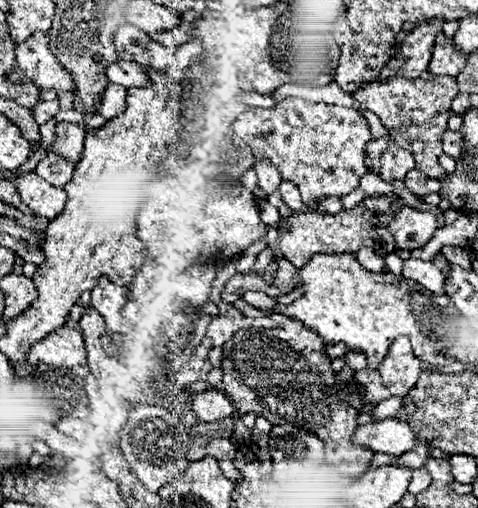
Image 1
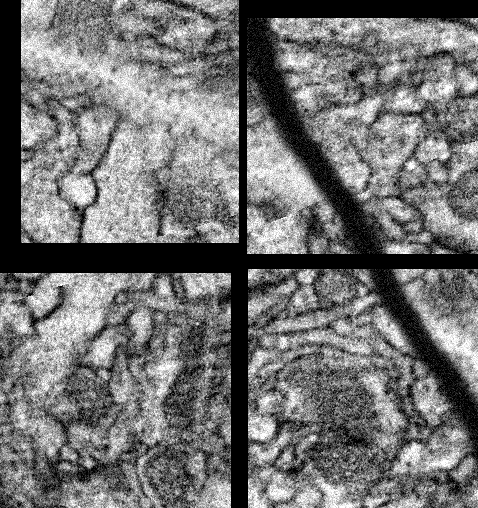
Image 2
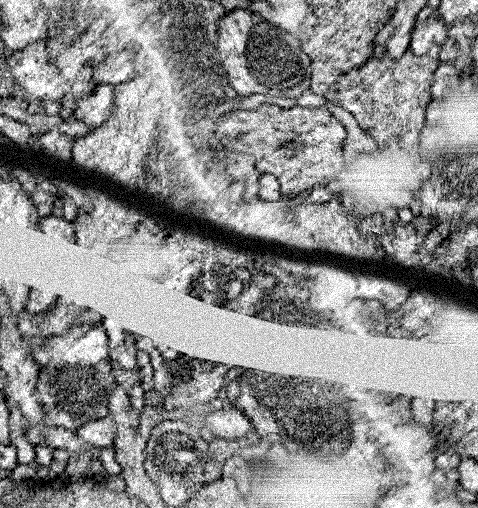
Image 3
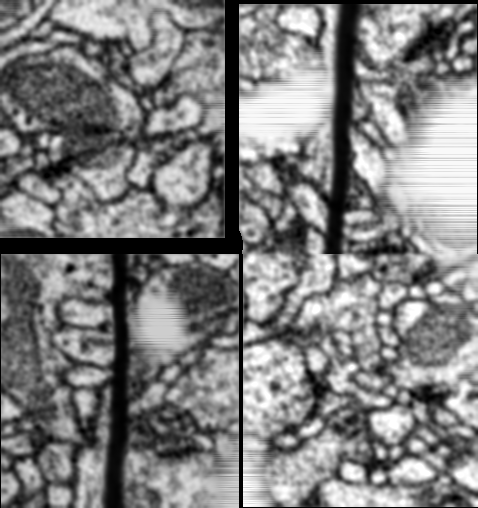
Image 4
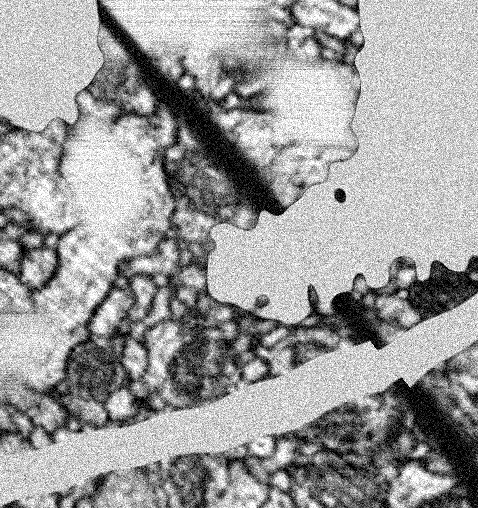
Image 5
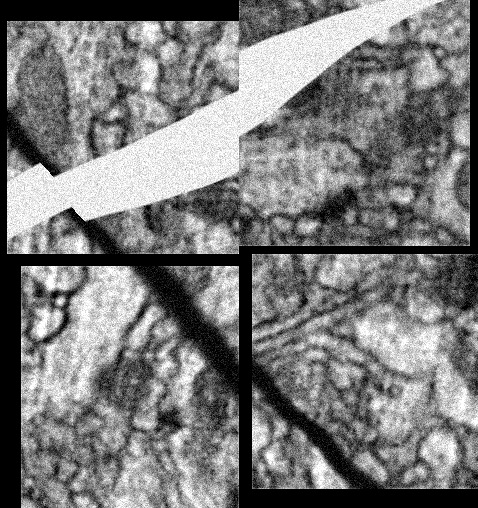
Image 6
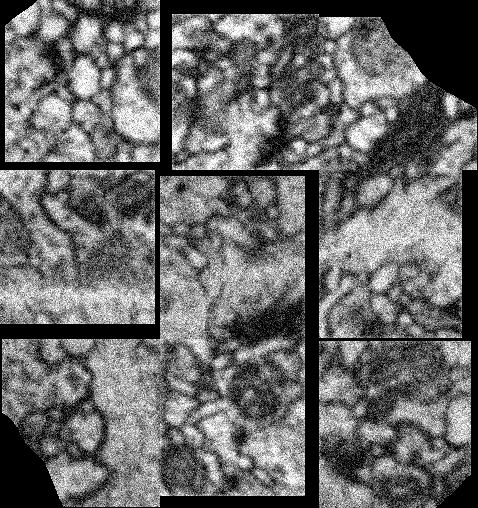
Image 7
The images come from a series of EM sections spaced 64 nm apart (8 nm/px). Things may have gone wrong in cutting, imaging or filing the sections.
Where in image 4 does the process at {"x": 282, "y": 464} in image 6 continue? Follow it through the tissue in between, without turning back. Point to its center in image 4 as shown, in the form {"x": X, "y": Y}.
{"x": 37, "y": 184}

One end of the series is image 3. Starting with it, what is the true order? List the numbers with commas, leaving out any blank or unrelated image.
3, 1, 4, 2, 5, 6, 7

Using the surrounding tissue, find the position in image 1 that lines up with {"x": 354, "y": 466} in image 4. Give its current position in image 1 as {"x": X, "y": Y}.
{"x": 371, "y": 253}

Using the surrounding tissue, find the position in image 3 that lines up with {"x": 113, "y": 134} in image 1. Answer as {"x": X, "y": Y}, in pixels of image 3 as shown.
{"x": 102, "y": 141}

